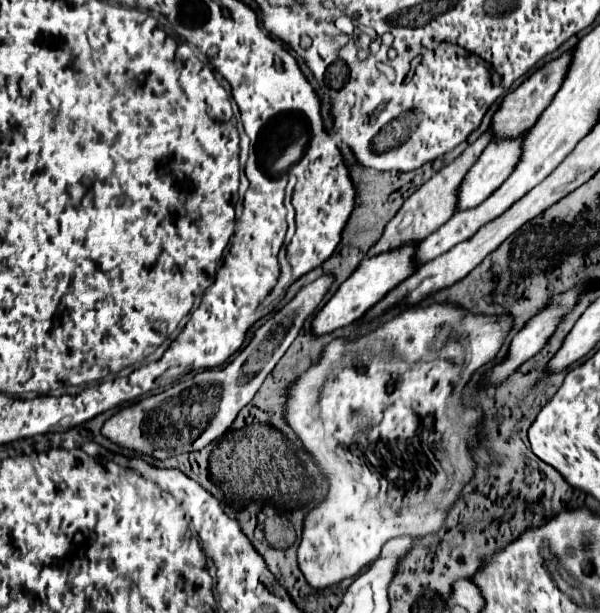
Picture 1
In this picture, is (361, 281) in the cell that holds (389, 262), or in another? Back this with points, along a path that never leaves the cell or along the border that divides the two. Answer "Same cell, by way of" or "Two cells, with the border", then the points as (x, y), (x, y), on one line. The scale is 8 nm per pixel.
Same cell, by way of (376, 268)

